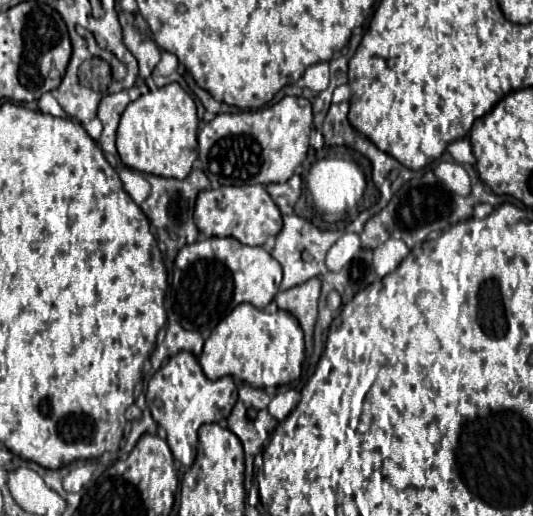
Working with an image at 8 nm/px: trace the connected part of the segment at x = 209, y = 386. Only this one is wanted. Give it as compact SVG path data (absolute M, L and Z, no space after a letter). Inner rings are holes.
M179 352L153 374L145 396L153 420L167 432L167 444L173 452L173 458L185 466L191 466L195 460L199 426L227 418L237 402L237 388L231 376L209 380L191 352Z

